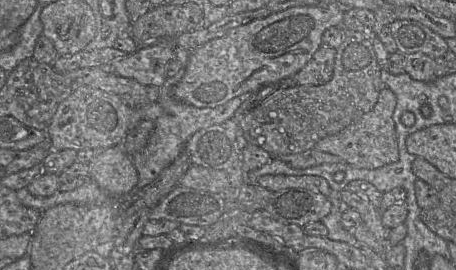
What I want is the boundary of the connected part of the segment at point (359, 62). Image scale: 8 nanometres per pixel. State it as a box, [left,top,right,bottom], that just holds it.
[239,29,385,157]

